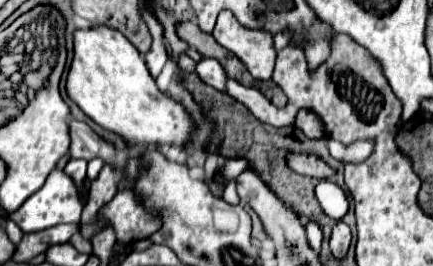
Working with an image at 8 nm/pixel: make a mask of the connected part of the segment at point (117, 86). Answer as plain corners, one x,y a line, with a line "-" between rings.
106,25
74,31
74,57
66,77
66,93
94,123
122,135
130,143
130,177
138,175
138,159
142,151
150,147
160,149
168,143
184,147
188,129
194,125
180,103
158,91
138,49
122,33

